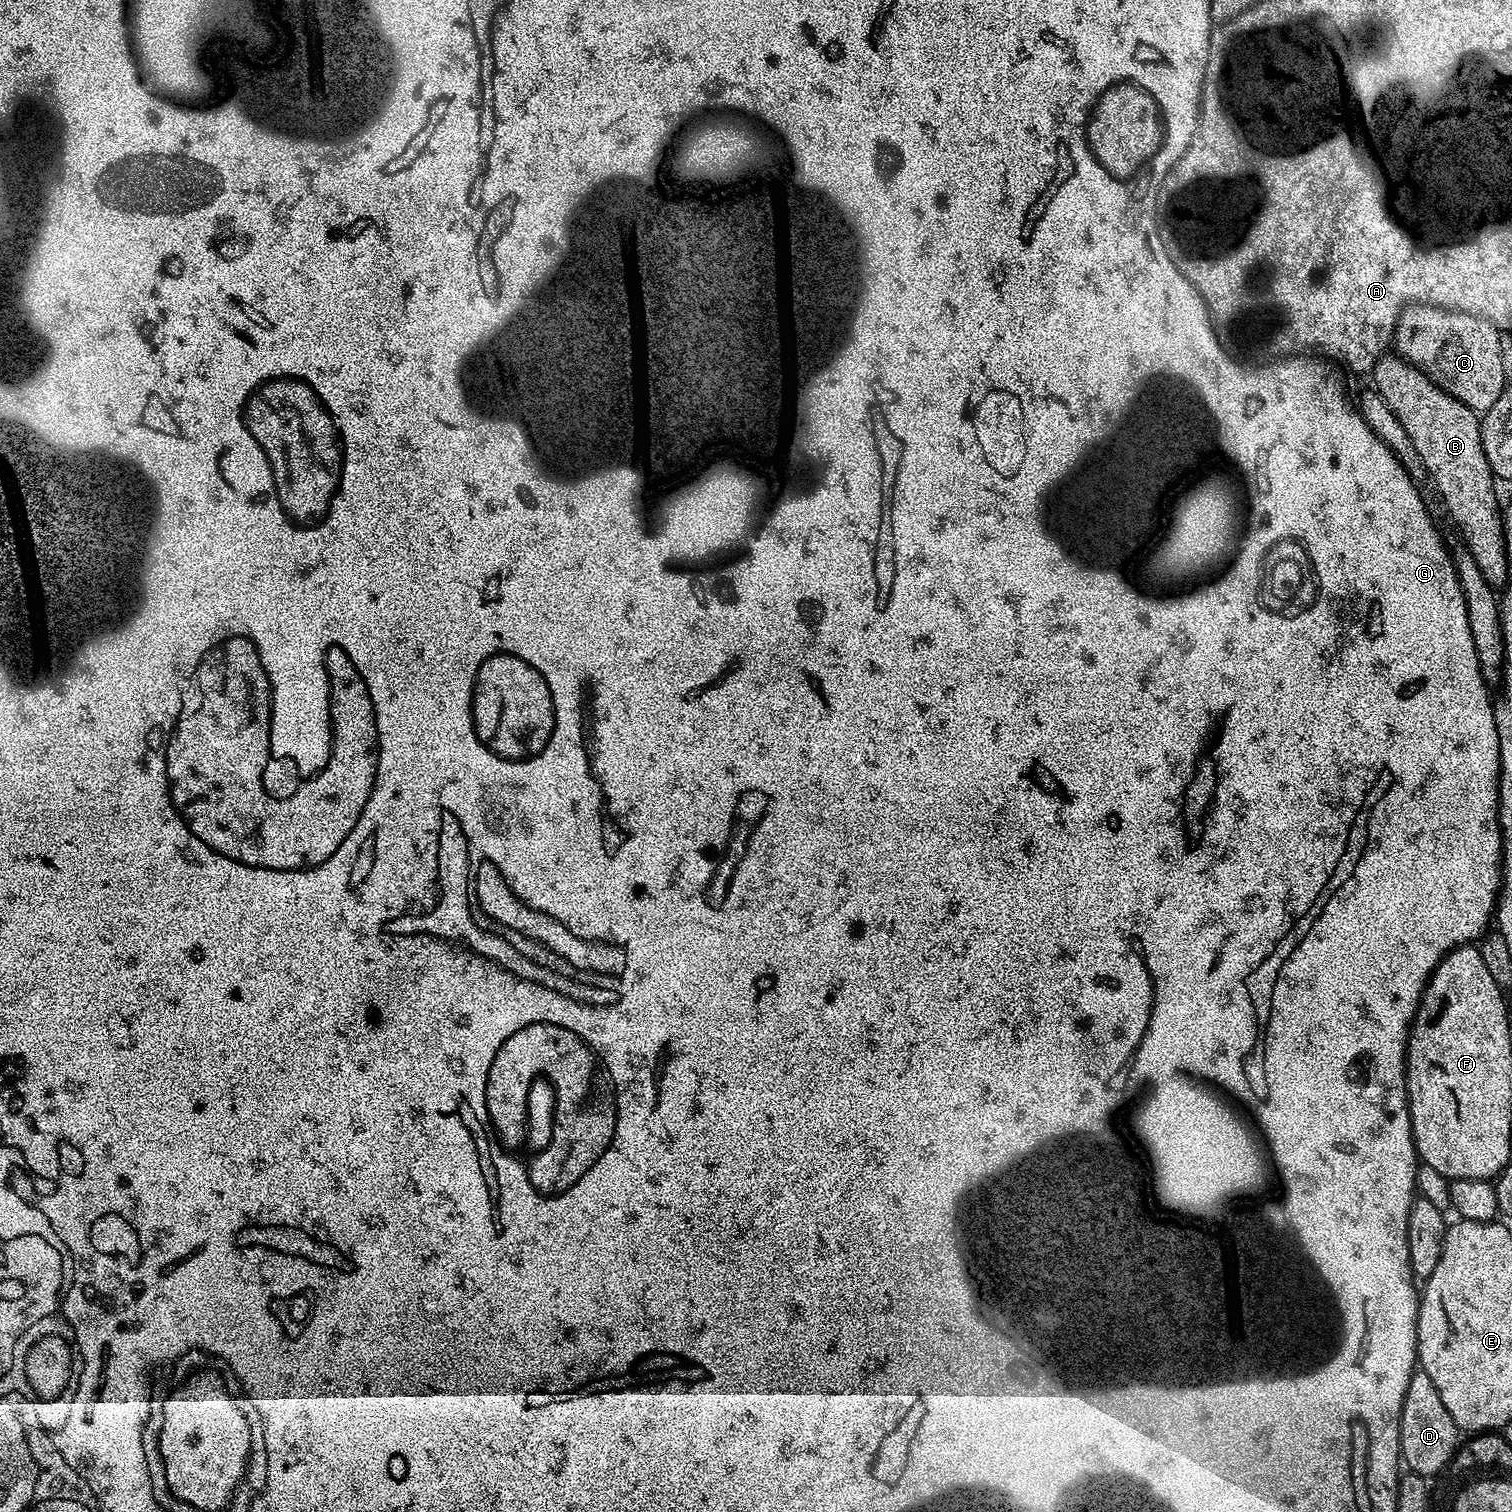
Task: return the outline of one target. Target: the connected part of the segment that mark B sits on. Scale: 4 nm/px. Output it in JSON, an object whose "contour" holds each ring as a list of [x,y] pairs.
{"contour":[[[1385,354],[1377,360],[1376,365],[1370,369],[1370,377],[1374,383],[1375,391],[1394,410],[1398,422],[1402,422],[1402,430],[1412,440],[1412,451],[1415,459],[1420,459],[1422,467],[1428,471],[1444,508],[1448,511],[1450,519],[1456,523],[1460,536],[1464,539],[1463,547],[1474,558],[1475,565],[1482,572],[1482,578],[1493,586],[1503,586],[1510,578],[1508,564],[1510,558],[1506,554],[1506,538],[1504,537],[1504,514],[1502,500],[1496,497],[1497,481],[1490,470],[1490,462],[1486,462],[1486,450],[1482,450],[1482,438],[1480,437],[1481,417],[1470,406],[1458,402],[1446,390],[1442,390],[1422,370],[1418,370],[1413,364],[1409,364],[1399,354]]]}

